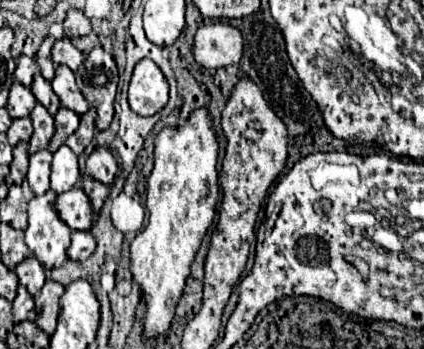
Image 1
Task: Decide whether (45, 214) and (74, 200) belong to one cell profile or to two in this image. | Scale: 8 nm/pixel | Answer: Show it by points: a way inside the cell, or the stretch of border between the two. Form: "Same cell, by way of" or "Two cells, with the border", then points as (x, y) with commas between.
Two cells, with the border (56, 193), (54, 210), (58, 213), (60, 220), (70, 227), (71, 231)

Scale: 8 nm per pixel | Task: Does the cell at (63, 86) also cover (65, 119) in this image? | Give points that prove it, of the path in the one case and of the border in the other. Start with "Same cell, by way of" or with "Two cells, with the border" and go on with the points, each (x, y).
Two cells, with the border (61, 107), (68, 108), (68, 110), (76, 112), (76, 114), (78, 114), (78, 116), (80, 117)

